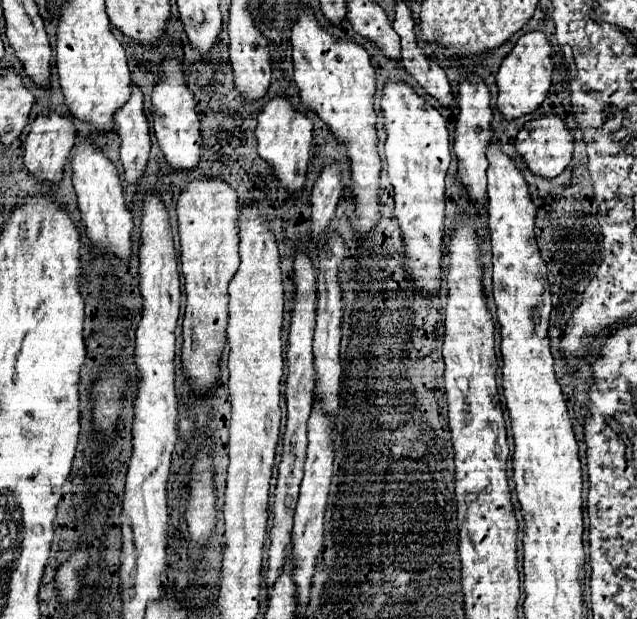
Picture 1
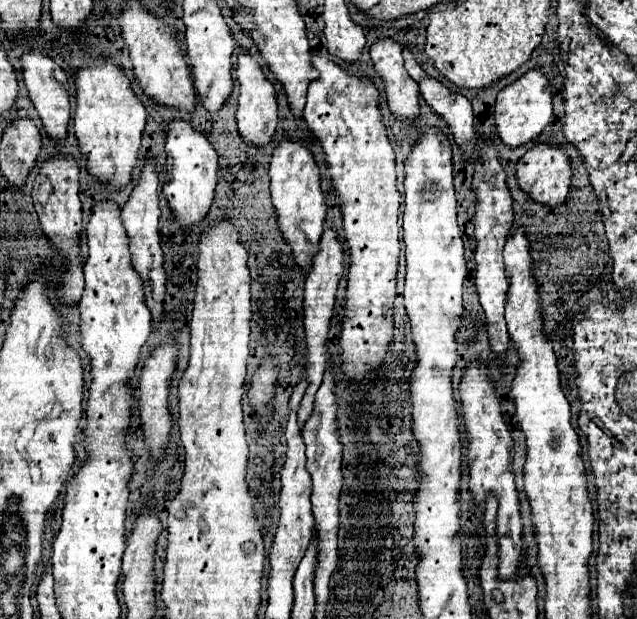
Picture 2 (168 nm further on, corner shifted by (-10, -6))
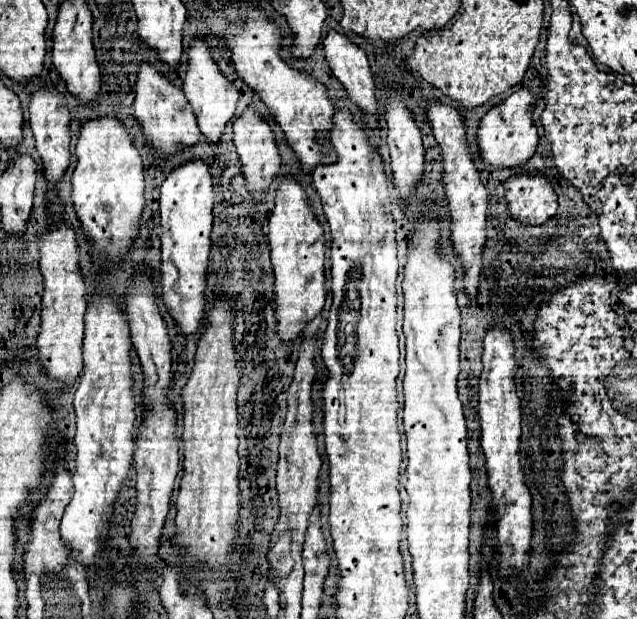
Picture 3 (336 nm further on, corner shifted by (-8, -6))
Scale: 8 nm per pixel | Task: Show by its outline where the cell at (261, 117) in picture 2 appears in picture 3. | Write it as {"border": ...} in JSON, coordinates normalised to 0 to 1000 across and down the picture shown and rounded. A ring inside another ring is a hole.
{"border":[[[391,170],[381,179],[381,186],[366,195],[366,231],[369,231],[375,257],[378,257],[378,273],[381,273],[381,283],[388,289],[388,305],[394,309],[397,325],[410,325],[413,309],[425,299],[429,286],[438,279],[441,254],[435,244],[432,215],[429,215],[425,202],[416,195],[416,189],[410,189],[410,183],[403,179],[400,170]]]}

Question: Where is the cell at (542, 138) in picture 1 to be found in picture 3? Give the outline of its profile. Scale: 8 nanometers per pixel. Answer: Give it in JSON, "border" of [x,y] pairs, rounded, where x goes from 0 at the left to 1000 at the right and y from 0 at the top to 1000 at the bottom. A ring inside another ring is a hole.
{"border":[[[856,279],[802,283],[793,292],[793,321],[802,351],[821,363],[849,363],[874,341],[874,312]]]}

